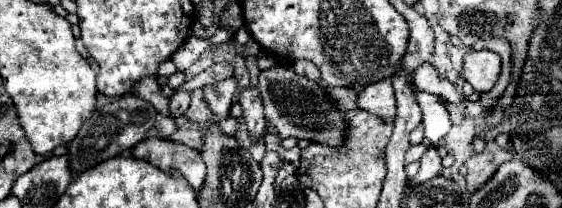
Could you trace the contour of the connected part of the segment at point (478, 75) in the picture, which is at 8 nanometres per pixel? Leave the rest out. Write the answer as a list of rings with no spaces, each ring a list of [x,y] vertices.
[[[472,51],[464,57],[464,79],[478,93],[486,93],[496,85],[500,73],[500,55],[492,51]]]

